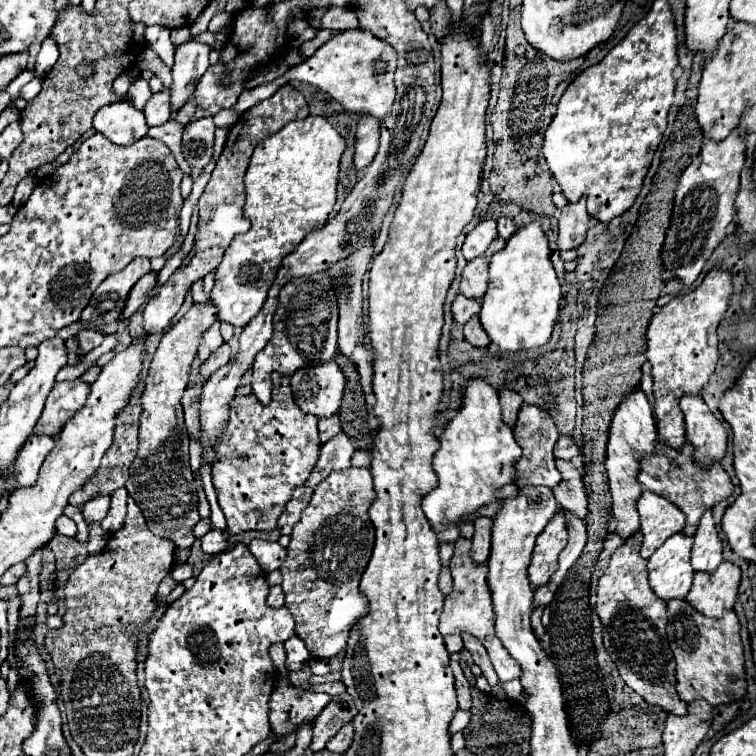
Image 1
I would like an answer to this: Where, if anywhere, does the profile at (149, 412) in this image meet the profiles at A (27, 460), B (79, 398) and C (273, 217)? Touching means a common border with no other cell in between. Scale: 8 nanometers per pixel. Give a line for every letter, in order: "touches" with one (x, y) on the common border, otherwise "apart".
A: apart
B: apart
C: touches (216, 307)

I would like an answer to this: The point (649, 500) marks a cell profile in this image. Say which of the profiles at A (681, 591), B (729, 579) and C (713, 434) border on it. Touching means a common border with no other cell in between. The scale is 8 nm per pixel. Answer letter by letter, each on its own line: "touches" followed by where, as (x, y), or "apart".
A: touches (662, 542)
B: apart
C: apart

